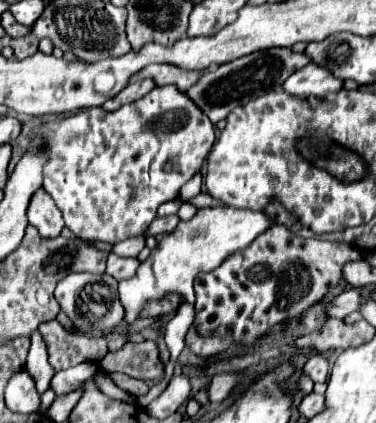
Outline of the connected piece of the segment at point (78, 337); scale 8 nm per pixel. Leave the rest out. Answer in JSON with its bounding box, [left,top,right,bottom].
[39,320,109,370]

